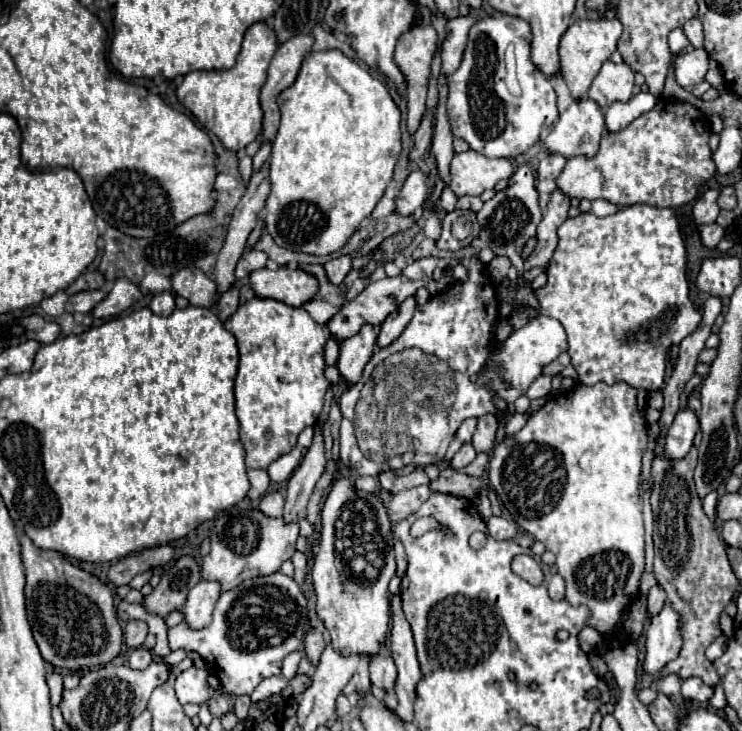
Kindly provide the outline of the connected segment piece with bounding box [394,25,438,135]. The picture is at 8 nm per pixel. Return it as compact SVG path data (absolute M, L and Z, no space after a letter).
M416 25L412 27L408 33L404 33L398 39L396 45L396 55L394 61L398 63L398 67L402 69L402 73L406 75L408 81L408 117L406 117L406 129L410 135L416 133L416 129L420 127L422 119L424 119L424 111L426 111L426 83L428 83L428 75L430 75L430 63L432 57L438 51L438 33L432 25Z

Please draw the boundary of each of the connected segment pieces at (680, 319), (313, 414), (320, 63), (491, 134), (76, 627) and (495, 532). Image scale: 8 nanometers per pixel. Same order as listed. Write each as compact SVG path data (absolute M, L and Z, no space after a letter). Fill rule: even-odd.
M636 203L618 211L620 213L608 217L584 213L562 223L558 229L560 241L546 271L548 283L536 291L536 297L540 299L540 315L558 319L566 329L568 355L580 383L628 383L636 389L654 391L664 383L666 353L670 345L680 343L698 329L702 311L694 309L688 299L686 249L676 211L646 203Z
M252 297L228 317L224 329L238 339L240 365L236 377L236 415L240 421L240 441L246 449L246 465L252 469L266 469L278 457L290 453L298 441L304 427L316 425L324 395L328 389L328 379L324 375L324 347L328 341L328 331L324 325L316 323L306 309L294 309L276 299Z
M338 49L308 53L302 61L302 67L300 67L296 81L278 95L278 105L280 105L282 121L280 121L276 139L272 143L272 153L270 153L270 185L272 187L270 187L270 195L266 199L266 207L264 207L266 209L266 217L264 217L266 229L272 235L272 239L276 241L276 245L286 247L290 251L314 253L314 255L328 255L328 253L340 251L344 247L344 243L350 239L350 235L354 233L354 229L360 225L360 221L372 213L374 205L384 195L388 181L392 179L392 171L394 171L398 153L402 149L402 145L400 145L400 109L392 101L388 89L378 79L374 79L366 69L362 69L358 63L348 59Z
M512 15L484 17L470 29L464 61L458 71L448 77L448 119L452 133L486 157L512 159L516 155L522 155L558 119L556 91L550 85L548 77L538 67L534 67L530 47L532 31L528 21ZM506 45L516 47L520 95L512 95L506 87Z
M22 535L22 563L26 569L26 611L28 623L34 633L34 641L38 643L40 655L46 663L50 663L58 671L86 671L96 665L106 665L114 661L122 649L122 627L114 609L114 595L106 583L98 577L86 573L80 567L74 567L62 553L44 551L34 547L34 543Z
M490 517L486 521L490 537L494 537L496 541L504 541L504 539L514 539L518 533L518 525L514 521L508 521L504 517Z

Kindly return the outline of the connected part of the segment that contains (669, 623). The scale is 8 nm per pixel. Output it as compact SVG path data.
M666 603L646 629L646 653L642 663L644 673L656 675L666 663L678 657L680 645L682 637L678 631L678 613Z

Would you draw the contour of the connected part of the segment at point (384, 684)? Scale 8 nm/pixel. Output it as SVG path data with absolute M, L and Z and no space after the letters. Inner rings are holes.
M380 653L374 659L370 659L370 679L374 687L382 691L394 691L396 677L396 665L388 653Z

